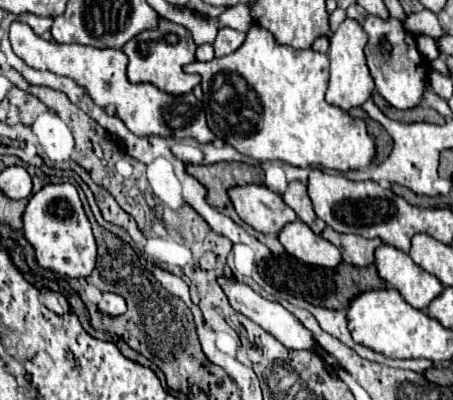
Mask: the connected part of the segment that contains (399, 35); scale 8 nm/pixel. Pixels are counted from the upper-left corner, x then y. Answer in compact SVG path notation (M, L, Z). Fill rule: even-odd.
M367 16L363 22L363 30L367 32L369 40L365 46L365 58L371 72L371 78L375 80L377 92L393 106L393 108L413 108L421 102L423 90L427 86L427 66L425 58L417 50L415 38L403 28L403 24L397 18L379 18L379 16Z

